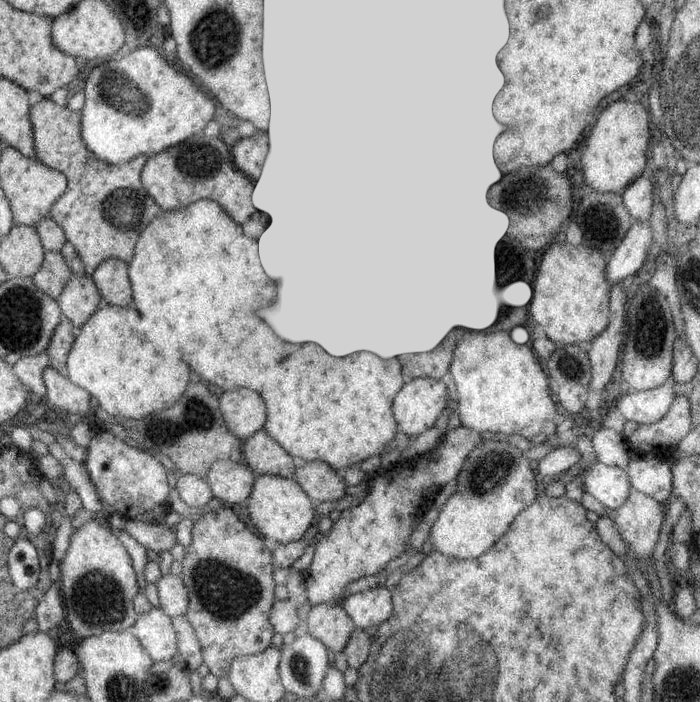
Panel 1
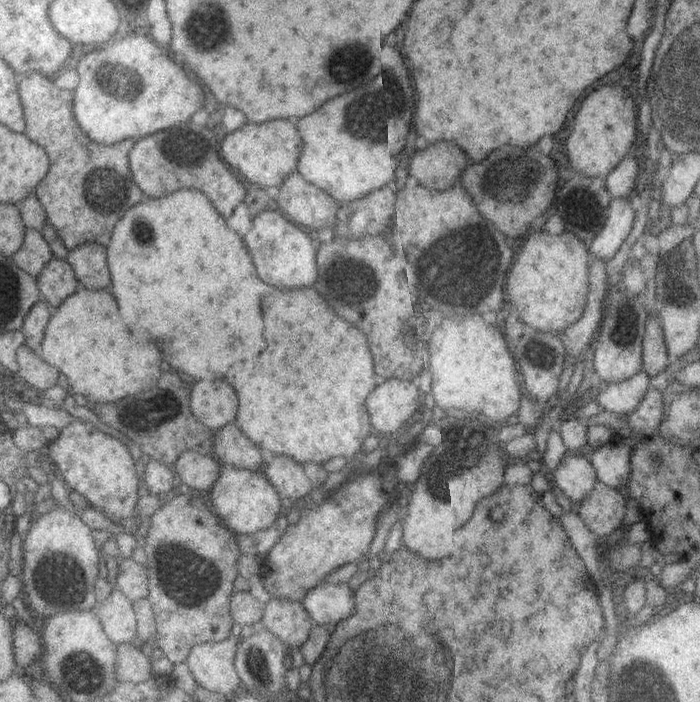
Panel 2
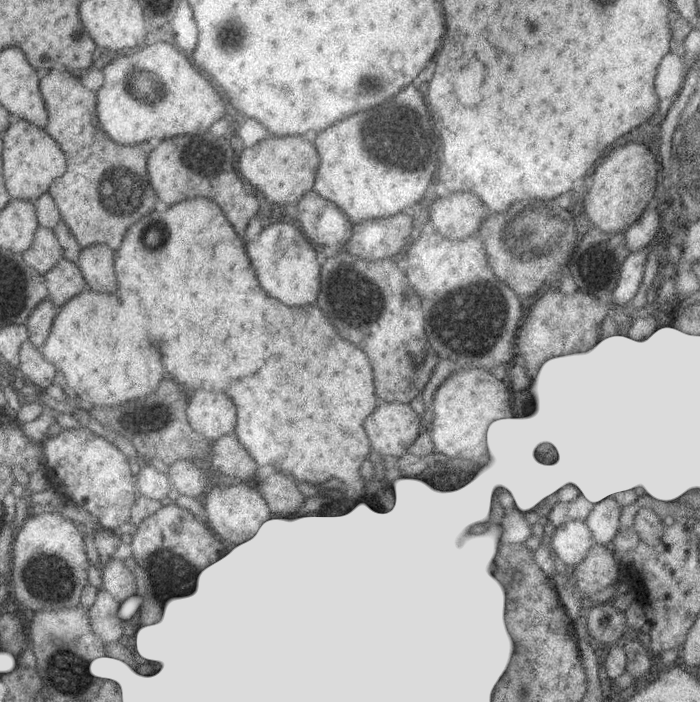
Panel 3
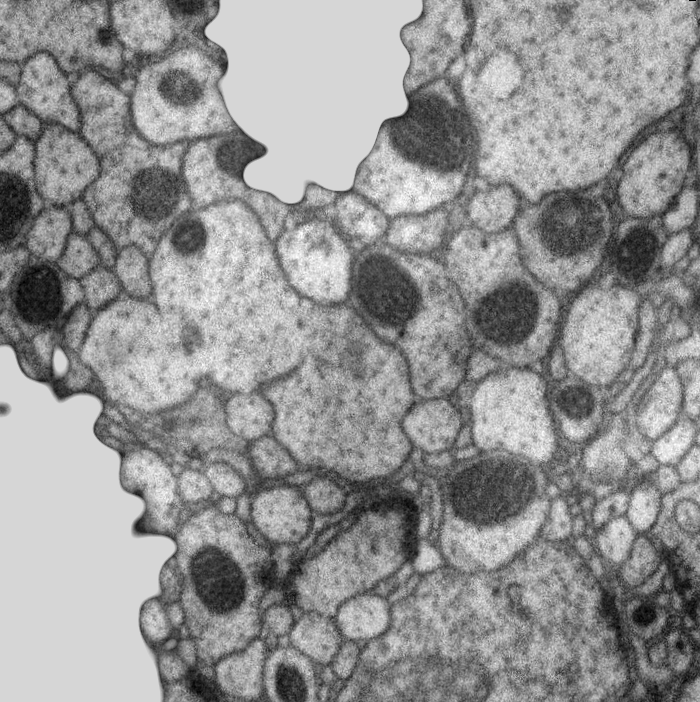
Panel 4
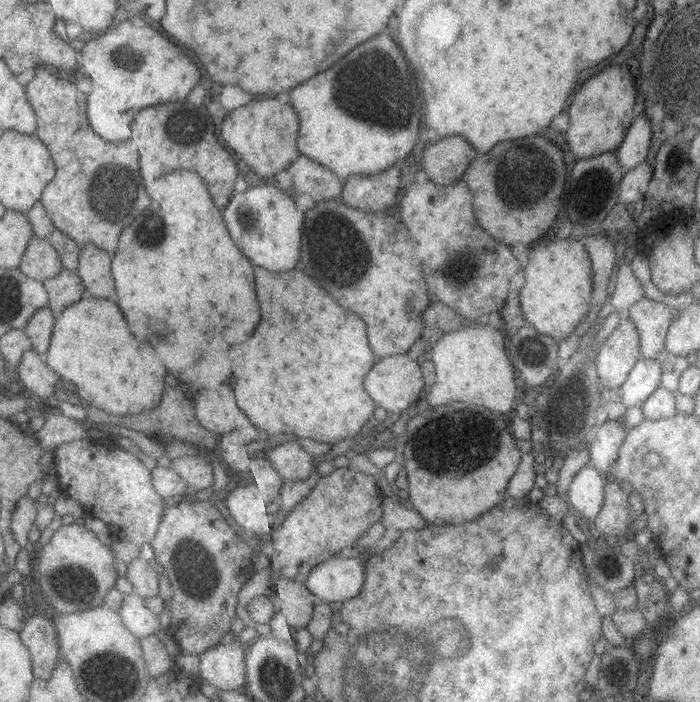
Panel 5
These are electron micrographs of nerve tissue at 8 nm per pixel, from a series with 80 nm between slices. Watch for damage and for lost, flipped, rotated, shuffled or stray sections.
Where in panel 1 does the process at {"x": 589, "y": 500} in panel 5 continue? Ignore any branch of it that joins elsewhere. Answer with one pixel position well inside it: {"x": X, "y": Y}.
{"x": 608, "y": 483}

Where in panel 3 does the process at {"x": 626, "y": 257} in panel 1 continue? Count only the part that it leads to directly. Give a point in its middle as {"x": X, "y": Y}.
{"x": 632, "y": 267}

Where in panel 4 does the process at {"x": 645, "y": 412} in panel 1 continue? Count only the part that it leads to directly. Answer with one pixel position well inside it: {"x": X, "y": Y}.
{"x": 668, "y": 451}

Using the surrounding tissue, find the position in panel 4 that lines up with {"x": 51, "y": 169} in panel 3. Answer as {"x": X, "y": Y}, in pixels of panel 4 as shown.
{"x": 83, "y": 172}

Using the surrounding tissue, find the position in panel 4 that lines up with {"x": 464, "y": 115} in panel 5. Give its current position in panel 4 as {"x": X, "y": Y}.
{"x": 519, "y": 162}

